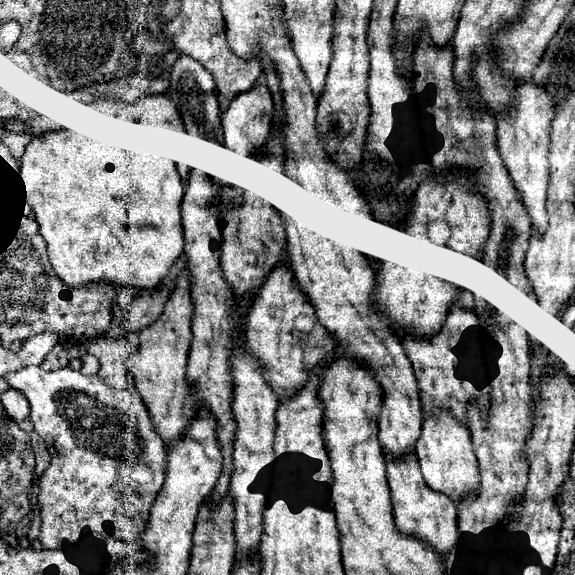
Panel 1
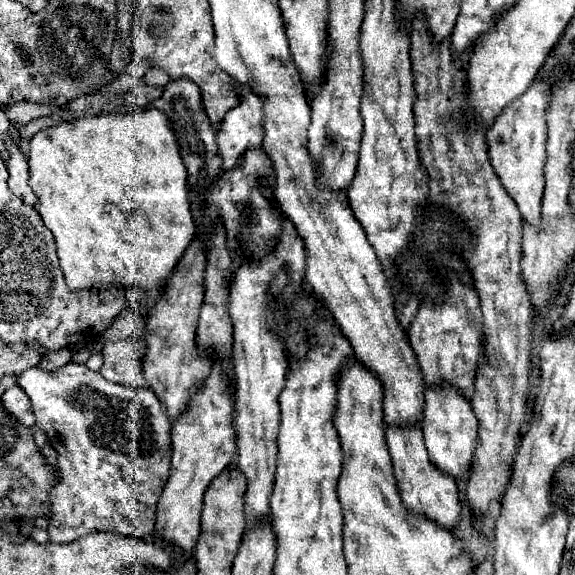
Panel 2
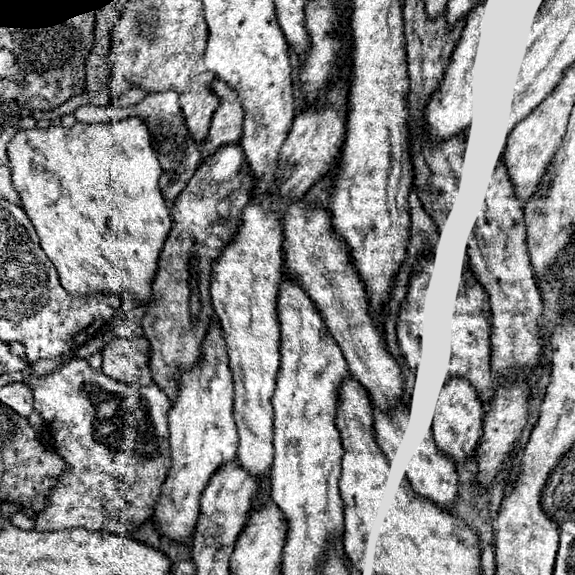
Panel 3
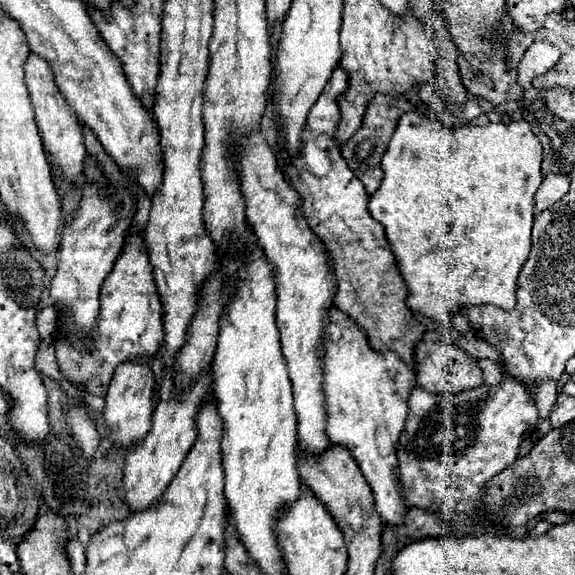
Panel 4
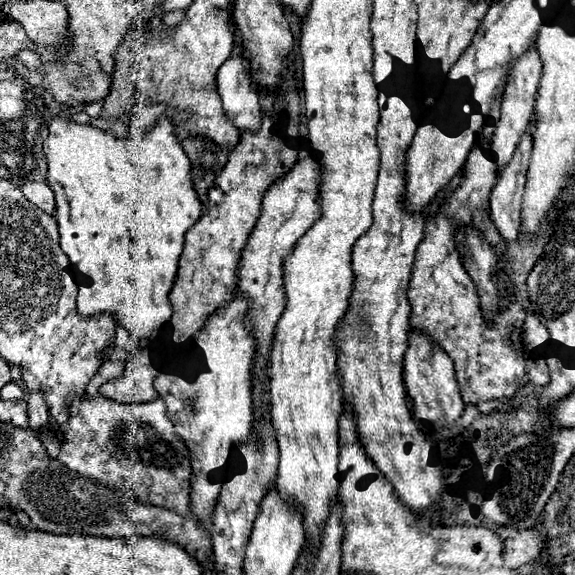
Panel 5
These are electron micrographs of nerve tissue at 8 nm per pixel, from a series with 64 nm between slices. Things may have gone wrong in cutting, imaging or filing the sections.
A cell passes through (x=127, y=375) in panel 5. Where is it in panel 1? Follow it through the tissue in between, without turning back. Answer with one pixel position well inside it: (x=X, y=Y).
(x=114, y=353)

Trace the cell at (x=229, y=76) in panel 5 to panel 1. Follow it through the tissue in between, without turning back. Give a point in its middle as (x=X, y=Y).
(x=246, y=125)

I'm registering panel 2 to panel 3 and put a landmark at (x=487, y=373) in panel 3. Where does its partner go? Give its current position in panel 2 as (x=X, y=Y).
(x=472, y=368)

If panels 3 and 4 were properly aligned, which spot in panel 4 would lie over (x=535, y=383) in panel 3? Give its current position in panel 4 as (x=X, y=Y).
(x=52, y=371)

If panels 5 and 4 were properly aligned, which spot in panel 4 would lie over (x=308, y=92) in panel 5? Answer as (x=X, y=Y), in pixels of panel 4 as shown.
(x=266, y=88)

